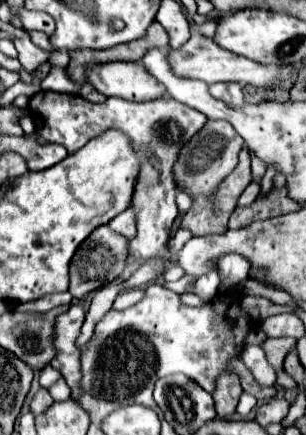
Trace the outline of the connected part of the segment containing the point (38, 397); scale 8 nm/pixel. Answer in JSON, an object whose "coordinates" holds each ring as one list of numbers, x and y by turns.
{"coordinates":[[39,389,37,393,35,393,35,397,33,397,33,401,31,401,31,411,35,413,35,415,39,415,41,411,45,411,49,405,53,403,53,397,49,395,49,391,47,389]]}

